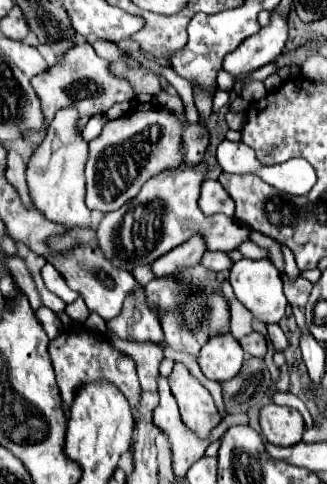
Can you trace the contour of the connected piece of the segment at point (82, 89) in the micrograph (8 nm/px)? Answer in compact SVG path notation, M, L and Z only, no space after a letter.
M76 44L62 58L60 64L54 64L52 68L48 68L48 72L32 78L32 86L36 88L36 94L40 96L44 118L46 118L44 128L40 132L28 132L26 134L26 140L30 142L32 150L38 146L38 142L42 142L42 138L46 134L46 128L48 128L48 122L54 118L56 110L60 110L64 106L76 106L80 110L80 128L84 128L84 124L96 112L108 112L114 104L128 102L136 96L134 86L126 78L114 76L110 72L110 62L100 58L90 44Z

